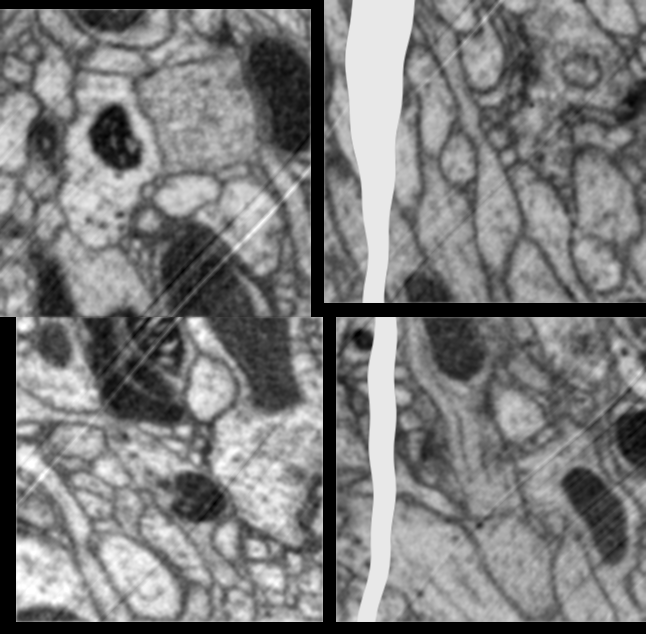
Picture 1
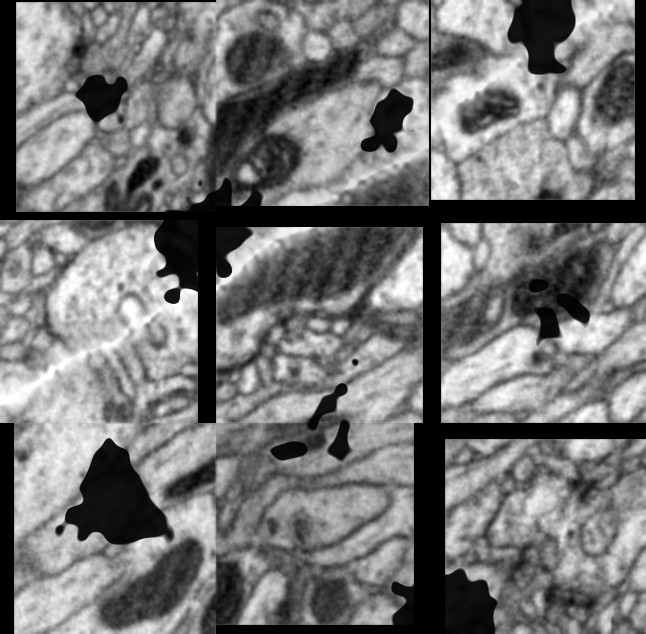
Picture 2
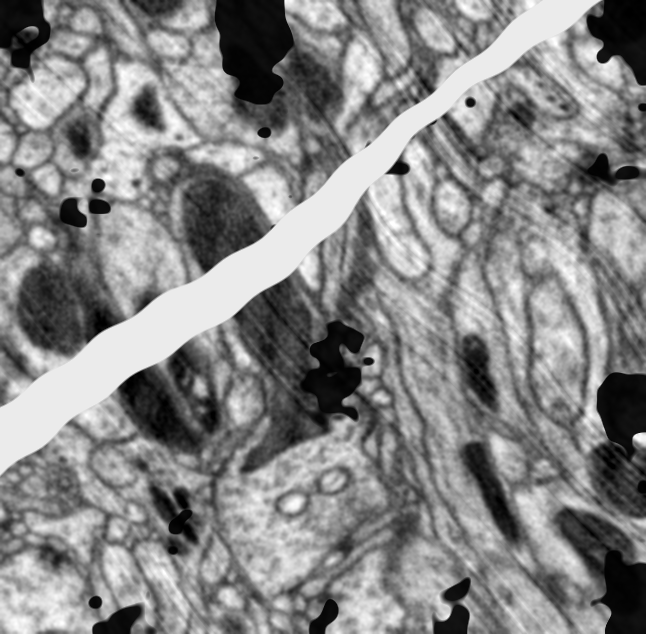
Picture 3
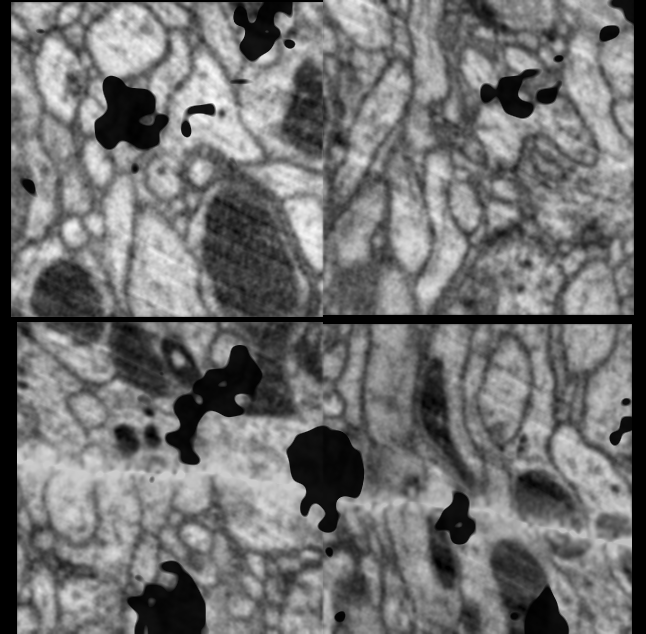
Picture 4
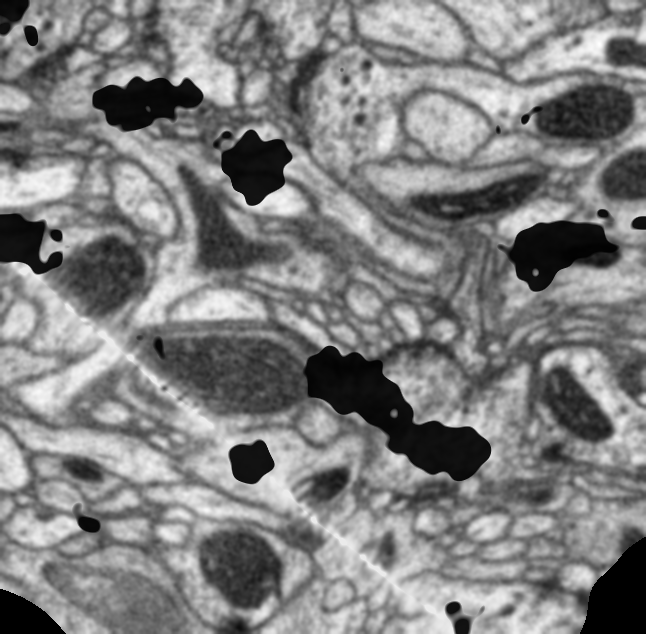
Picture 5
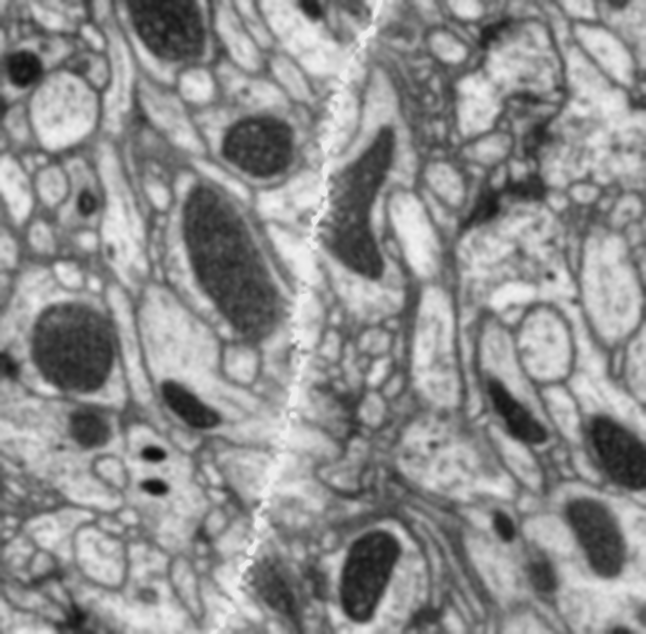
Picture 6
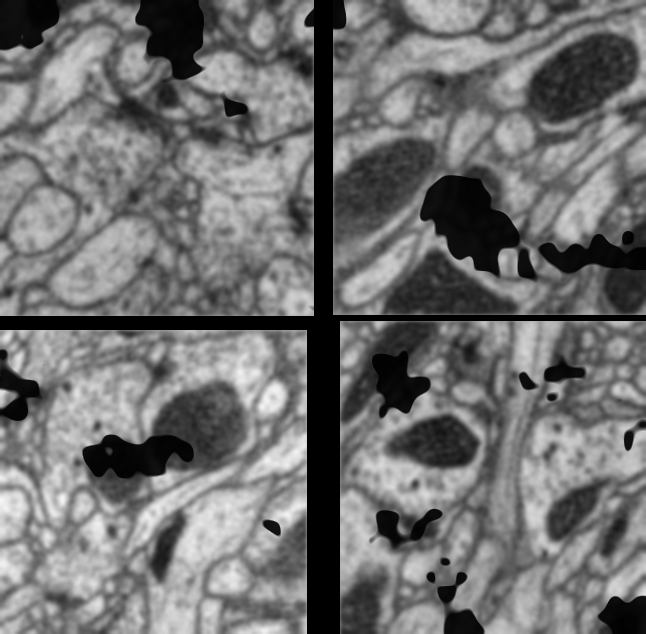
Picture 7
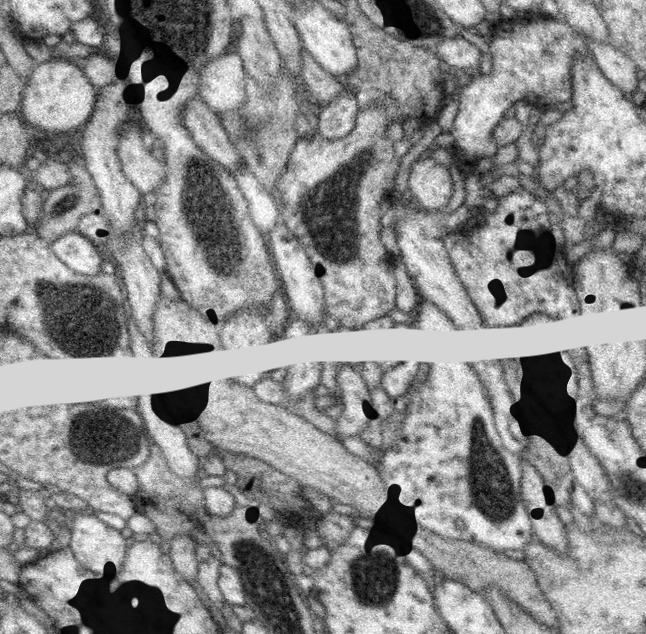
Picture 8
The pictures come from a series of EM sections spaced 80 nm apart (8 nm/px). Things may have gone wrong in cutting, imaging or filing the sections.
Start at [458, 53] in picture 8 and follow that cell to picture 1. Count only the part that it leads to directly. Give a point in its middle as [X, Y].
[459, 12]

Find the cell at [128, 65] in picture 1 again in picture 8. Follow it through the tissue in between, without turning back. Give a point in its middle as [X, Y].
[222, 81]

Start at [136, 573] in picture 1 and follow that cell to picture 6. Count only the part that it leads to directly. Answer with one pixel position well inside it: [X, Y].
[102, 557]

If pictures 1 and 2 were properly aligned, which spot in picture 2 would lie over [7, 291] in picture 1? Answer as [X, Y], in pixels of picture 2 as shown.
[321, 29]

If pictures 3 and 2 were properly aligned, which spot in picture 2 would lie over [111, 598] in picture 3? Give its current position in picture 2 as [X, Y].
[41, 123]

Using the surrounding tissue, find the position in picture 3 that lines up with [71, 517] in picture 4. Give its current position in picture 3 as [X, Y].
[127, 588]

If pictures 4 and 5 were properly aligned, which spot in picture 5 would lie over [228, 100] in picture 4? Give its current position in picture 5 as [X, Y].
[44, 375]

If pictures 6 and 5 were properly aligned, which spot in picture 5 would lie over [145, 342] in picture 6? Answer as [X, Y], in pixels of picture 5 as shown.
[267, 495]

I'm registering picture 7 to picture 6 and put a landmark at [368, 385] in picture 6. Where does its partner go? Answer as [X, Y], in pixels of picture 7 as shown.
[602, 385]

